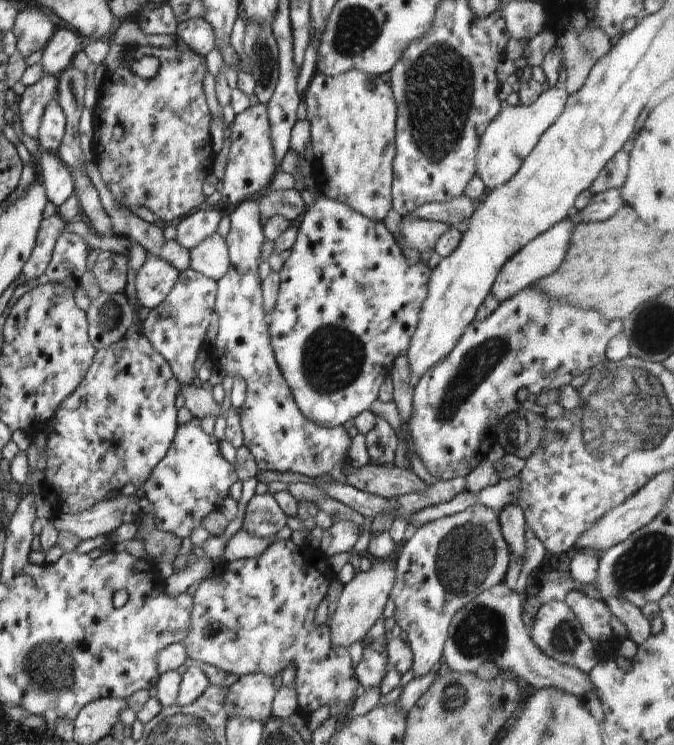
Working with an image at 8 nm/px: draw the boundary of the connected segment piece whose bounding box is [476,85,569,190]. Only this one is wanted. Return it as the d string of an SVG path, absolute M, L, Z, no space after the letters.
M552 86L540 94L540 98L530 105L506 106L487 130L480 136L480 146L476 148L476 174L490 190L503 186L511 180L522 166L542 134L558 120L568 102L568 92L563 86Z

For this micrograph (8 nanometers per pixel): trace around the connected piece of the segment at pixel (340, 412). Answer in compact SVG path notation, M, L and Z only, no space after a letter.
M321 192L318 198L307 207L306 214L300 222L297 236L298 238L296 238L296 242L291 248L290 258L284 262L284 266L279 272L281 282L276 298L276 306L274 306L268 322L270 344L280 373L284 376L293 400L302 415L317 426L335 428L344 425L352 418L356 418L358 414L370 410L371 404L378 400L380 387L384 382L384 378L392 372L392 366L394 366L396 358L407 355L412 342L412 334L416 332L420 322L420 310L422 310L424 302L428 298L428 282L430 282L432 276L432 269L423 261L414 264L414 266L407 262L400 246L398 246L398 242L395 240L395 236L389 232L383 221L366 218L358 210L353 210L348 204L332 200L330 196L326 196Z

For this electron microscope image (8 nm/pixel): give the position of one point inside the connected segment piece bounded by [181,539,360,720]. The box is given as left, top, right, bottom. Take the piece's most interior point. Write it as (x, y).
(252, 615)

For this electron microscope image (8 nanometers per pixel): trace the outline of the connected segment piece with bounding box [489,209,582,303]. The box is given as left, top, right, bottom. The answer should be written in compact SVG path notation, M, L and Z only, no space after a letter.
M572 209L565 220L552 226L547 232L540 234L539 237L534 238L502 266L502 270L500 270L496 282L492 284L492 290L489 294L496 296L496 300L502 303L504 300L512 298L514 294L531 287L542 278L556 272L562 266L562 262L568 254L569 242L572 242L572 232L574 232L574 226L578 223L582 223L582 220L578 218L578 211Z

